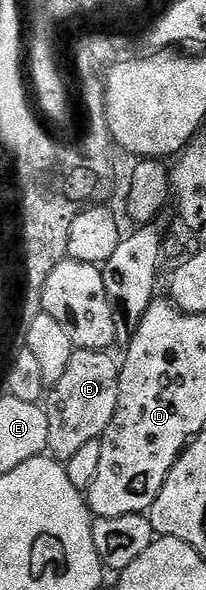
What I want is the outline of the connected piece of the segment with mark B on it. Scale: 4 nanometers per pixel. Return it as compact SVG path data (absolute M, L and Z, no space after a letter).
M76 350L69 360L69 368L65 368L65 376L61 376L61 380L57 380L55 386L50 387L45 395L45 409L47 412L47 419L49 420L49 440L47 441L47 450L50 457L54 458L56 462L66 463L73 460L73 455L77 453L85 444L90 444L93 440L102 439L105 428L109 428L109 420L113 420L113 416L117 412L117 396L119 395L119 367L120 363L111 359L112 355L105 350Z

